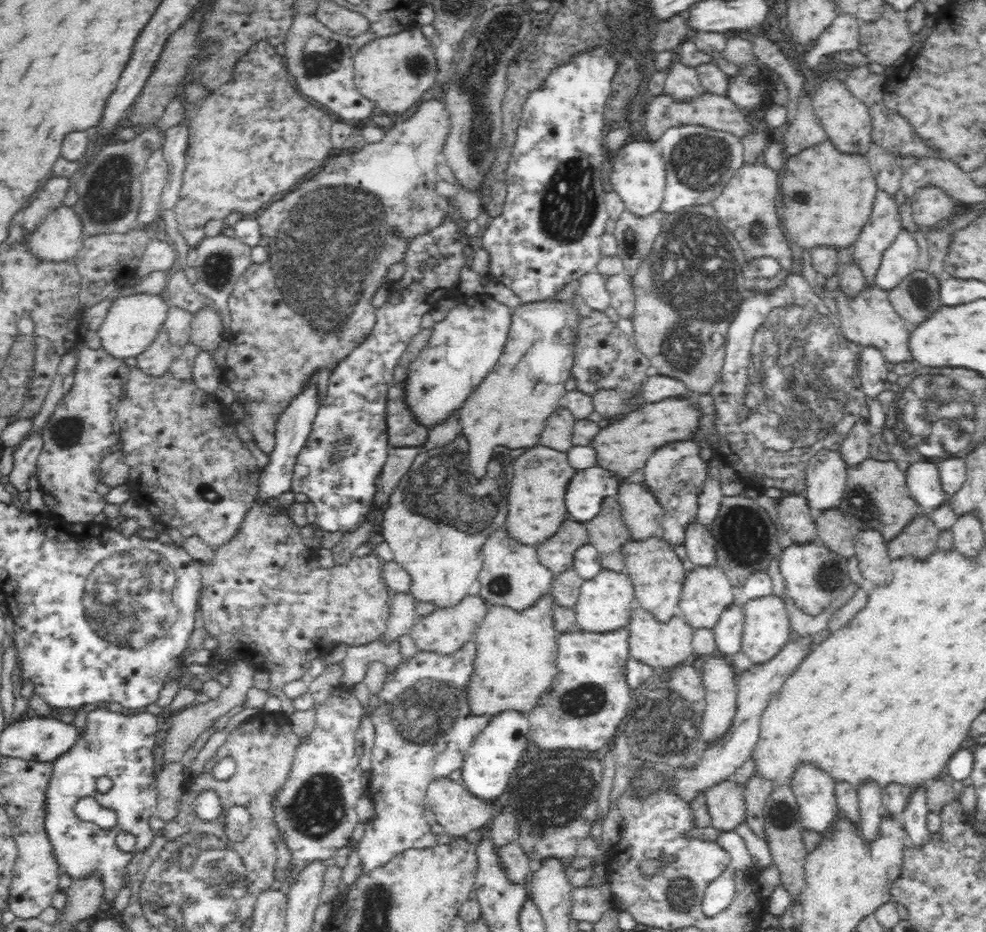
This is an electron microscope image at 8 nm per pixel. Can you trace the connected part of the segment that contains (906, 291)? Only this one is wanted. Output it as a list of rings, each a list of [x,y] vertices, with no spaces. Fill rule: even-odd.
[[[915,270],[909,275],[909,278],[902,281],[896,288],[888,291],[890,301],[894,305],[894,309],[902,318],[906,319],[913,326],[926,322],[940,308],[943,306],[940,302],[940,277],[930,275],[926,270]]]

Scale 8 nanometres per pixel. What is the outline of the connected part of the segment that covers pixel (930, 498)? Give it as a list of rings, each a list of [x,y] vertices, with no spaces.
[[[922,458],[905,471],[907,487],[914,500],[926,508],[938,508],[945,504],[950,494],[942,486],[938,465]]]

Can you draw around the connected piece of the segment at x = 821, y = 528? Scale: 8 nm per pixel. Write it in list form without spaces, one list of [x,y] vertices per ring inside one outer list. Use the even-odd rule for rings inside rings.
[[[839,508],[815,514],[814,521],[819,544],[847,560],[856,555],[852,545],[854,535],[850,531],[851,524]]]

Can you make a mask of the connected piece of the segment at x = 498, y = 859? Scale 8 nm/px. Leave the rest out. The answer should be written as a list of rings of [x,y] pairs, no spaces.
[[[516,842],[495,848],[495,864],[503,877],[514,886],[526,885],[526,876],[535,864]]]

